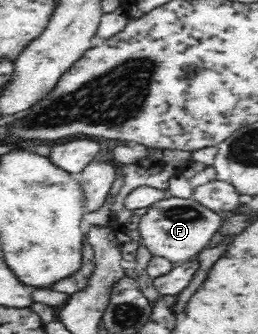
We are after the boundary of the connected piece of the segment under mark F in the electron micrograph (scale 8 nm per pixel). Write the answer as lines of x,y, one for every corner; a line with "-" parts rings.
171,195
148,205
146,214
138,219
137,227
142,243
151,255
168,259
175,265
203,251
222,223
222,214
200,205
192,198
182,199

